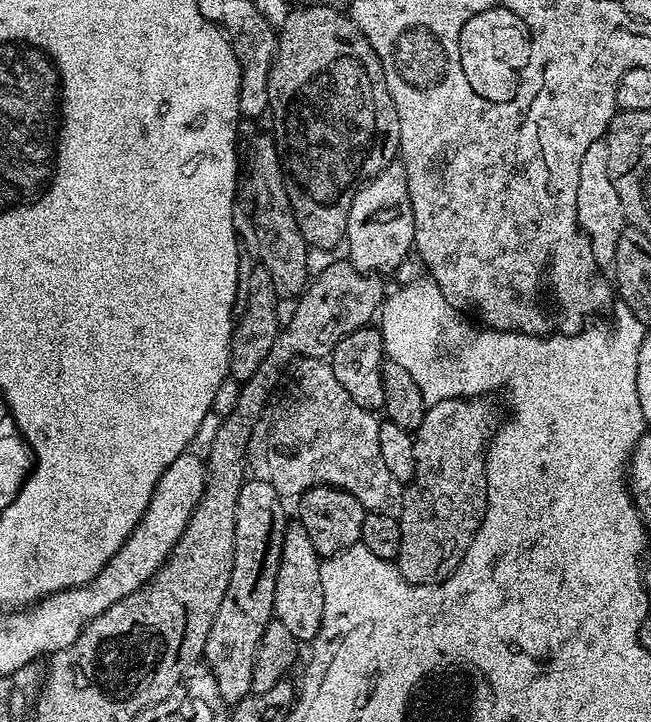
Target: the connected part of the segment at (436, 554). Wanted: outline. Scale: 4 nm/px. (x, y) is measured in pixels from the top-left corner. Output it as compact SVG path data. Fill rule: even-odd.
M461 398L429 404L414 433L415 483L420 484L420 497L413 504L405 503L398 513L402 550L394 561L407 584L443 584L464 561L472 535L484 521L488 509L484 462L493 424L492 412L482 401Z

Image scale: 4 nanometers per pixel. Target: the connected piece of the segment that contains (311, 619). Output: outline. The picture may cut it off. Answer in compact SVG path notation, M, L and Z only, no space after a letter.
M299 522L289 523L284 529L280 569L274 594L274 616L282 622L282 626L286 626L286 630L290 630L290 634L294 634L298 642L315 640L322 626L324 591L320 577L321 563L322 557L316 553L314 542L310 542L310 534L306 534L304 525Z

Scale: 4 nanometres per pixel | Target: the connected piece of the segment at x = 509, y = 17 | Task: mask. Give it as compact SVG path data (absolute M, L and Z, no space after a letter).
M489 6L475 9L472 17L466 18L458 33L458 50L462 52L464 70L472 86L494 100L508 98L514 90L514 66L520 64L522 58L522 24L514 18L514 14L505 8Z

